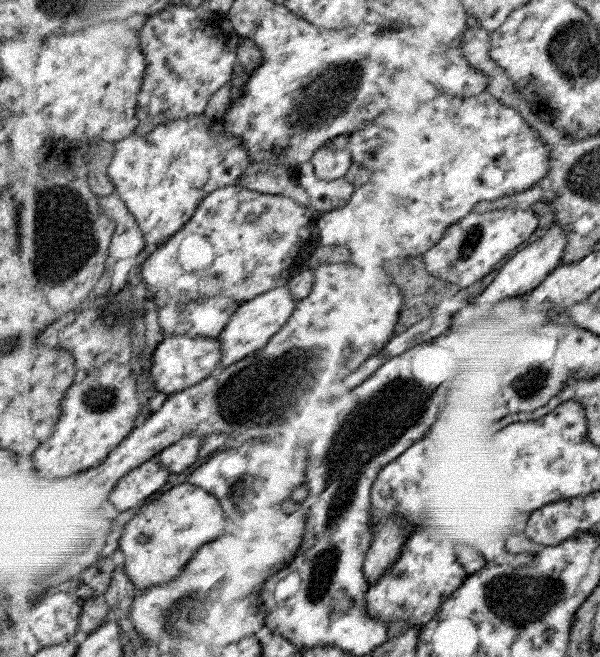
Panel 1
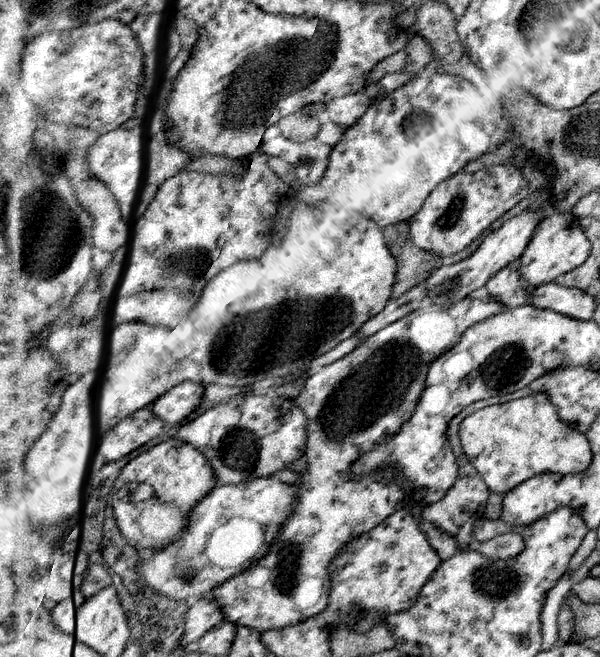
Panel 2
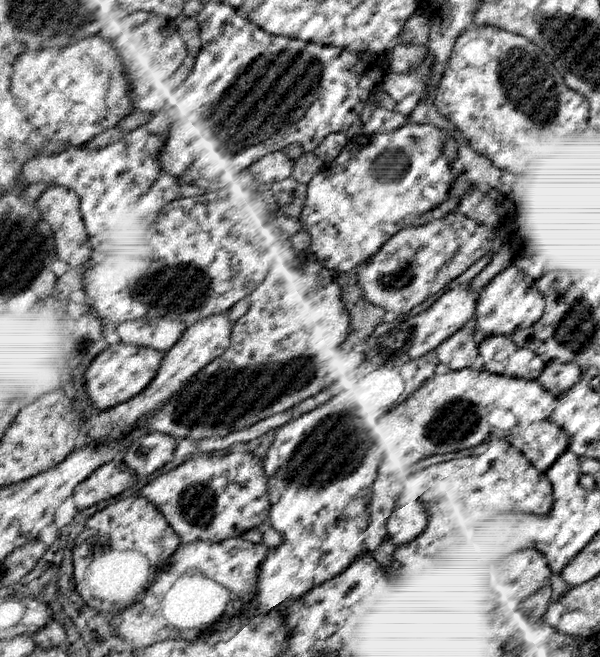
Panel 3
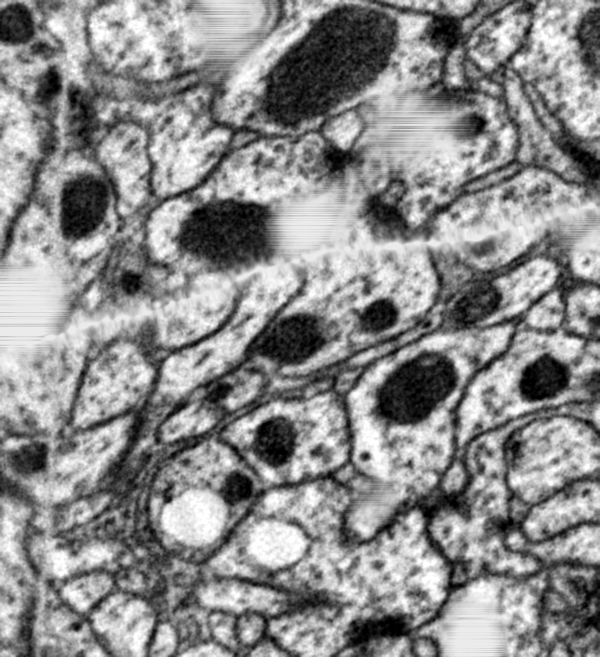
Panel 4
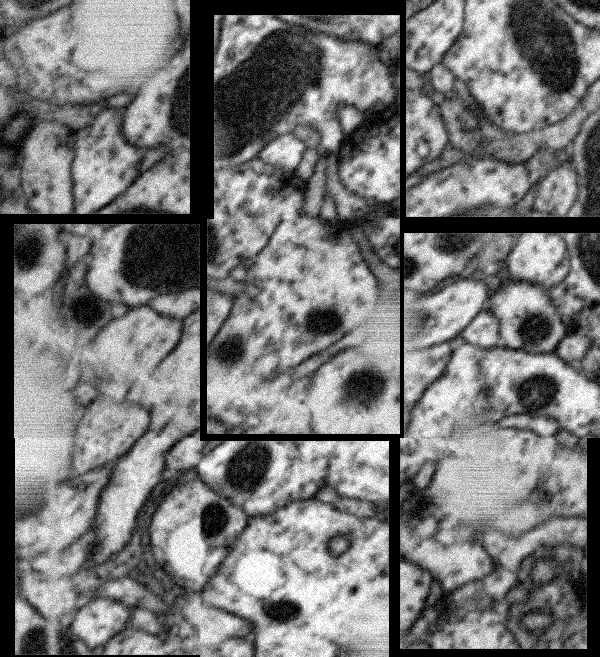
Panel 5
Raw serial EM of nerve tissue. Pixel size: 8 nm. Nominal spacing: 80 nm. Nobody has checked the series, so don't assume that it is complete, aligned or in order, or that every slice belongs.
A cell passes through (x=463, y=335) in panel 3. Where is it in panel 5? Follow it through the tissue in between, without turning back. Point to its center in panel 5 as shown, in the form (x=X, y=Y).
(x=485, y=332)

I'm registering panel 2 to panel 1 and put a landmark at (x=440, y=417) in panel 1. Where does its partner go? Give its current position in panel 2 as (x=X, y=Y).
(x=415, y=402)

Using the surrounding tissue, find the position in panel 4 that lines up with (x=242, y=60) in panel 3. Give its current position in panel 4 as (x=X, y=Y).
(x=322, y=17)

